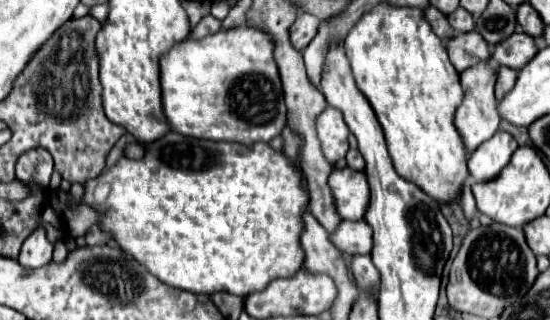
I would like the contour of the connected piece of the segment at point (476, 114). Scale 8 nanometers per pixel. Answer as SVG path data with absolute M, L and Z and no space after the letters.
M477 65L477 69L467 69L465 73L461 73L461 85L463 85L465 97L455 111L455 127L461 133L467 155L471 155L481 143L485 143L497 133L501 123L501 117L497 117L497 99L493 93L495 69L491 65L489 69L485 69L485 65Z

